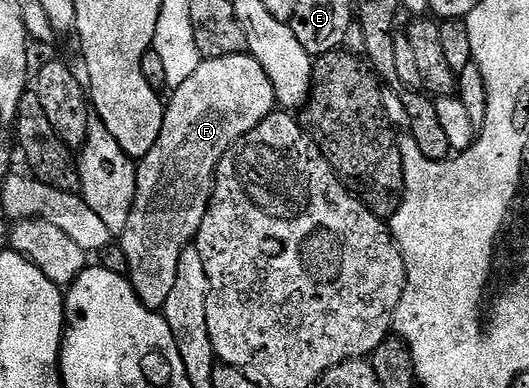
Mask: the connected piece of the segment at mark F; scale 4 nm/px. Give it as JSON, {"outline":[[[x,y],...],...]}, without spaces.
{"outline":[[[247,54],[204,60],[171,95],[172,101],[167,101],[164,110],[158,142],[154,142],[150,154],[139,157],[136,164],[134,206],[126,221],[126,230],[118,236],[118,243],[129,262],[128,281],[141,302],[153,310],[163,309],[166,298],[170,298],[170,290],[174,290],[180,251],[195,241],[202,218],[206,218],[221,158],[230,146],[234,146],[234,142],[238,142],[238,138],[250,134],[250,130],[254,130],[254,126],[258,126],[258,122],[265,120],[277,107],[274,86],[266,76],[266,70],[262,70],[259,62]]]}

